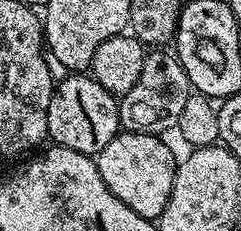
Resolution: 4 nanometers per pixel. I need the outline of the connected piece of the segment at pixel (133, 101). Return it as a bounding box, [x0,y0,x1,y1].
[120,48,193,136]

